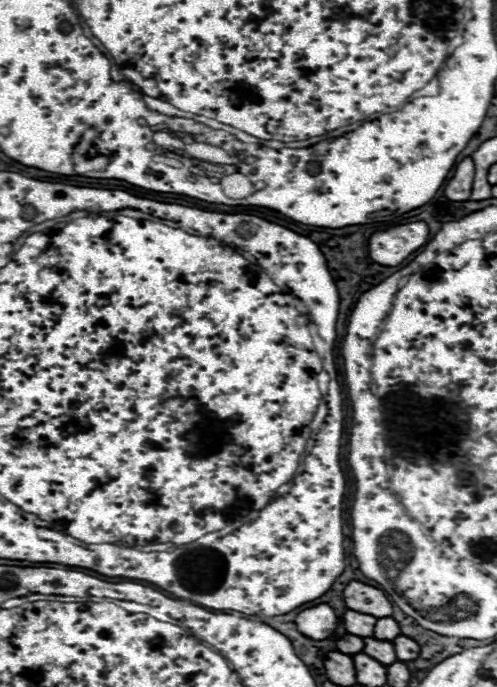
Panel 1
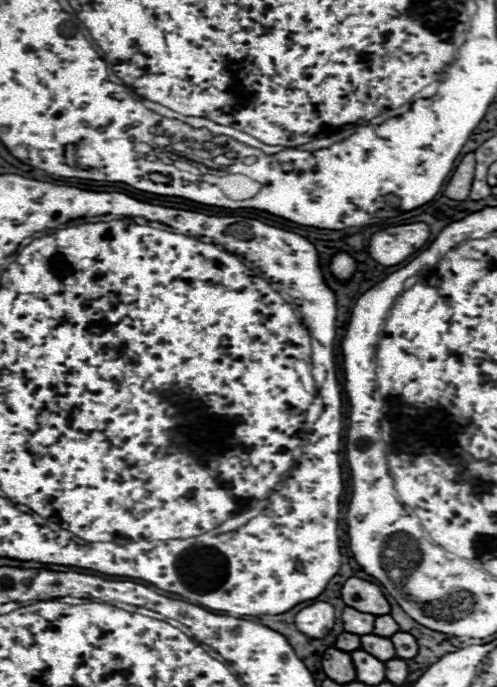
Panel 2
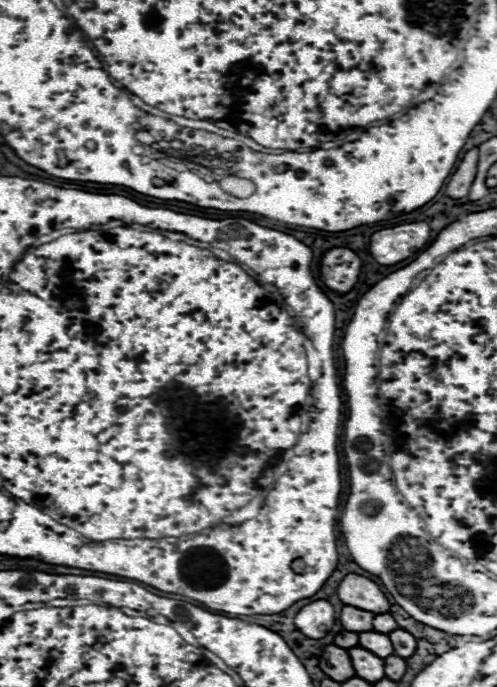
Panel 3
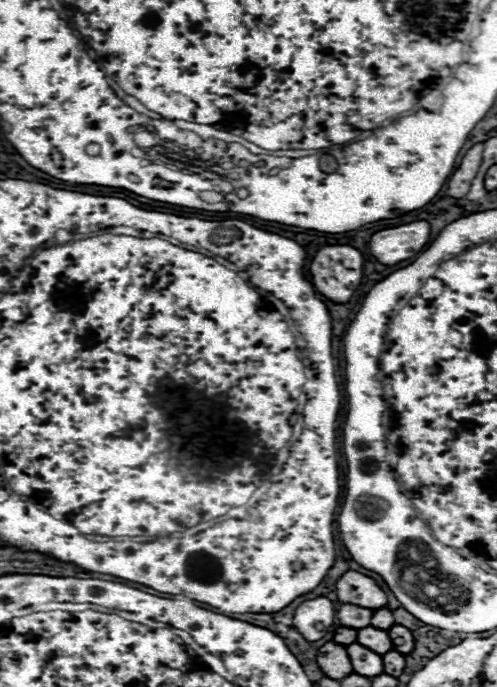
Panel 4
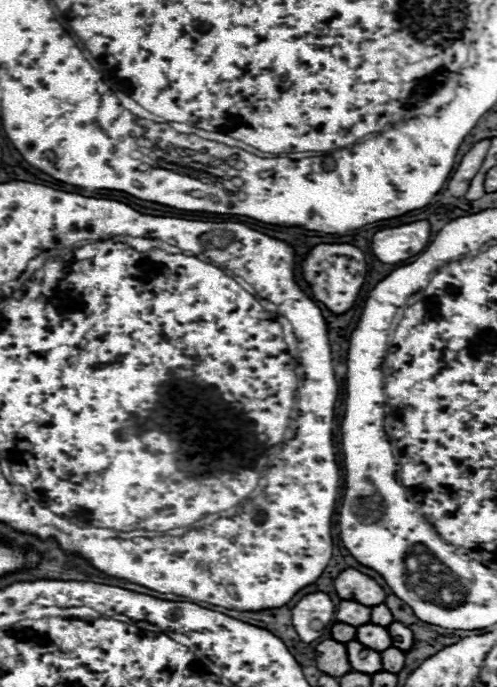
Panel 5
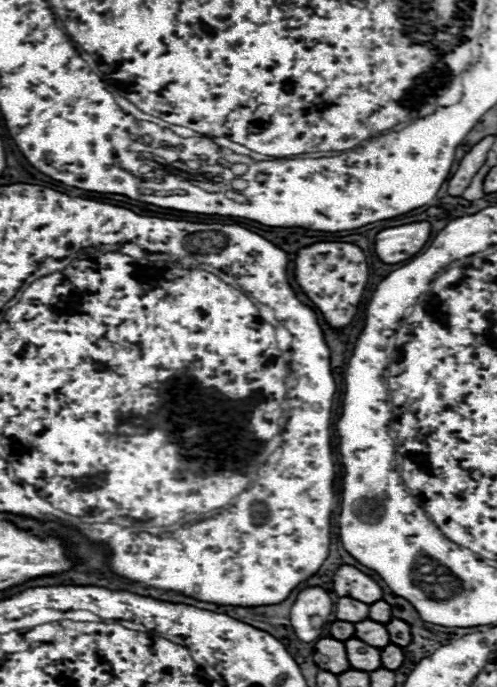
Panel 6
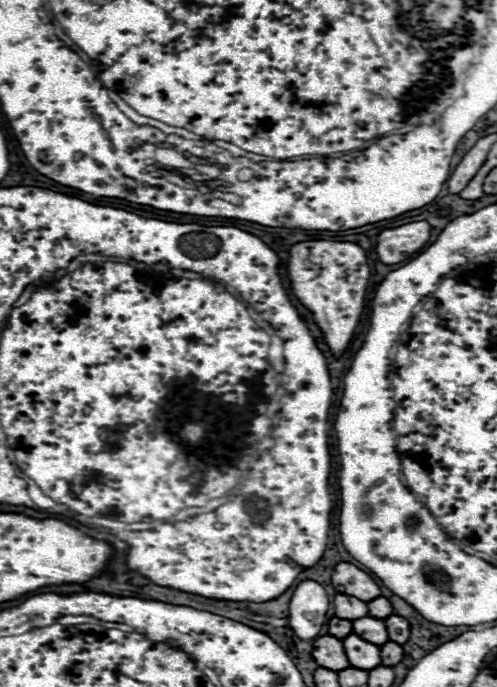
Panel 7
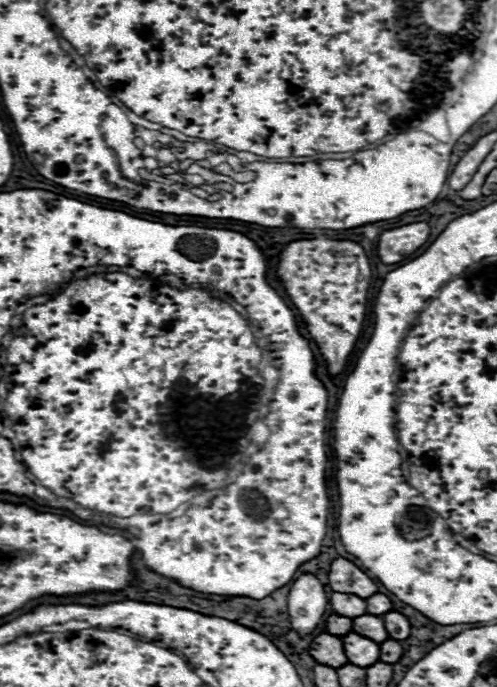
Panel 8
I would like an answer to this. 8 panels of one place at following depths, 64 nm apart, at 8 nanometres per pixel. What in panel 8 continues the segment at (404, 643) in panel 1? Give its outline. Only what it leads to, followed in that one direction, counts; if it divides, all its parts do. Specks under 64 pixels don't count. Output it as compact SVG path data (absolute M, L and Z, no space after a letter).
M388 612L388 616L382 616L386 632L392 640L406 640L410 636L410 622L406 616L400 616L400 612Z

